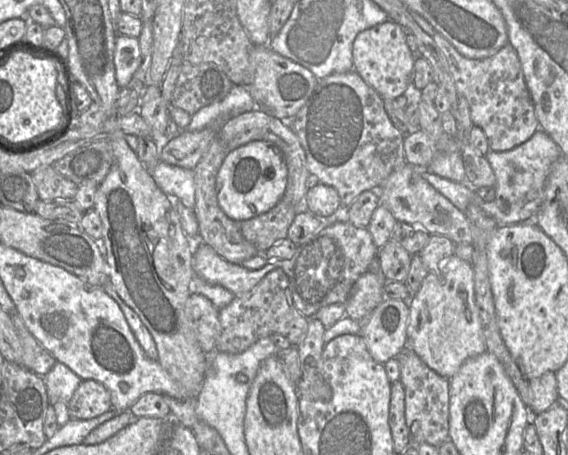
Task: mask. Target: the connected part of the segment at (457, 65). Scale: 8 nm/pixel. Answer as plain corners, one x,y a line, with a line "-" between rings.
440,33
432,36
434,42
442,52
453,78
457,92
468,102
470,118
473,125
480,127
492,151
508,151
529,140
540,129
535,114
534,104
524,80
524,74
516,50
507,43
495,55
484,59
469,59
461,55
456,48

